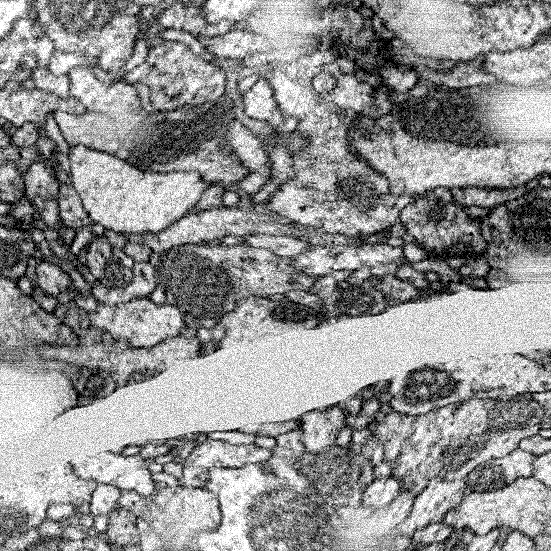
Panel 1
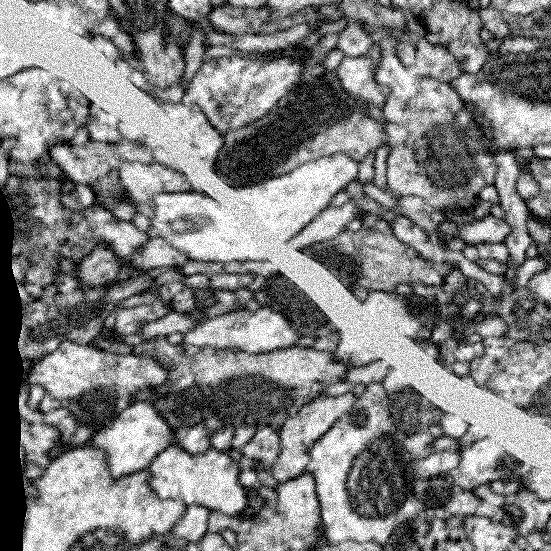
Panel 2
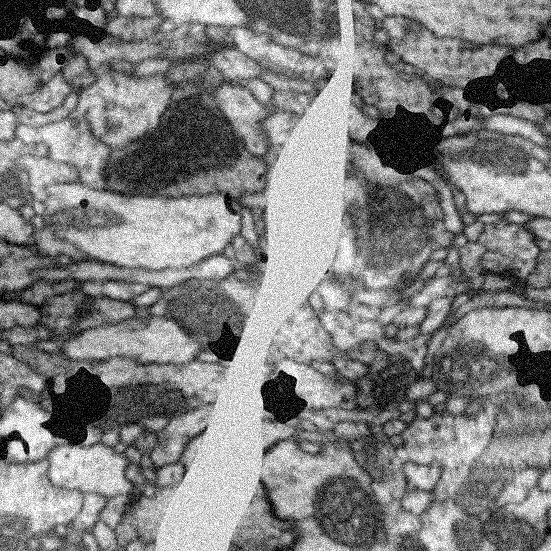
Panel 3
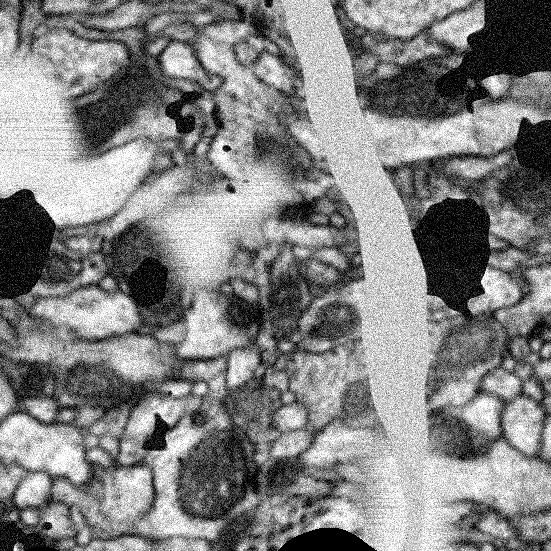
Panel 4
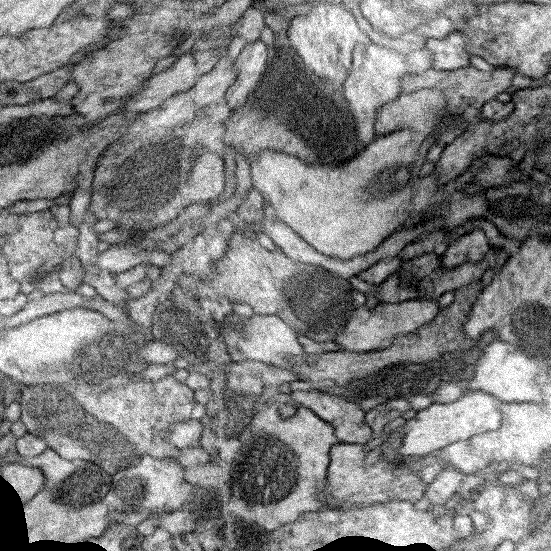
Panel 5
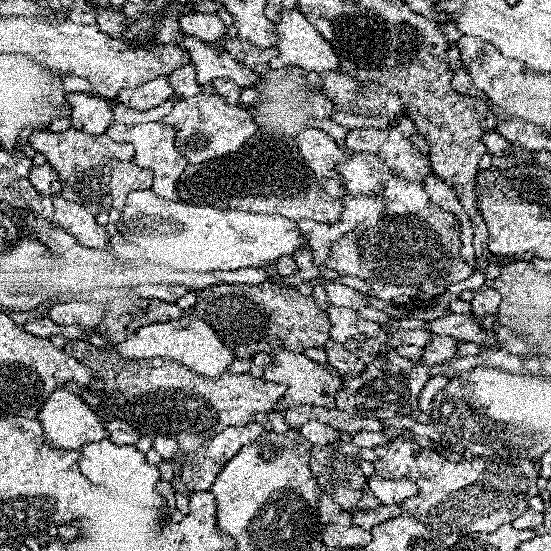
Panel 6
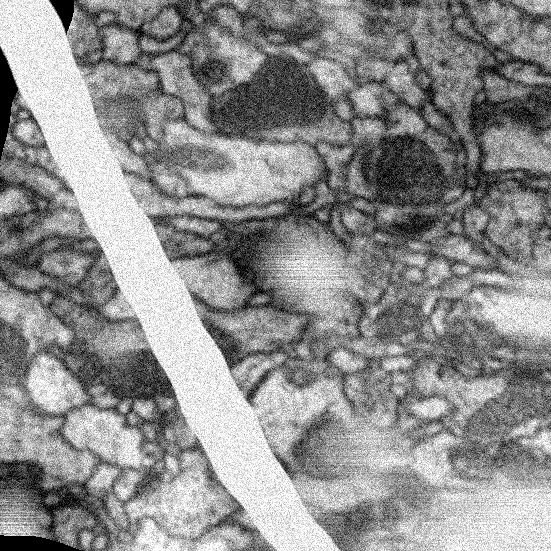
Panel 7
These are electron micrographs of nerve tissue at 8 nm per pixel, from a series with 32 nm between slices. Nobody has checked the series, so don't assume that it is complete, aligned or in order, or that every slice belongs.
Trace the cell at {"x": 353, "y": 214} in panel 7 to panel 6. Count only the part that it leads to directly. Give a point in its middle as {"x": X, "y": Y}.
{"x": 341, "y": 295}

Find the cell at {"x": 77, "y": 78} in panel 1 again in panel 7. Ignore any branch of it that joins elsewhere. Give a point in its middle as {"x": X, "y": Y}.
{"x": 176, "y": 73}

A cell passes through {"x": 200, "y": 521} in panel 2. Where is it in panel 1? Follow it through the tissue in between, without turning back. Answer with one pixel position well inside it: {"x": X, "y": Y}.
{"x": 106, "y": 497}

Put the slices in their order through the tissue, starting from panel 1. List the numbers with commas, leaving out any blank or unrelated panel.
1, 4, 2, 5, 3, 6, 7

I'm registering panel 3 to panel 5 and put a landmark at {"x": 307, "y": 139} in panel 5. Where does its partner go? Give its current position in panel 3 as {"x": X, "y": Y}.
{"x": 167, "y": 180}

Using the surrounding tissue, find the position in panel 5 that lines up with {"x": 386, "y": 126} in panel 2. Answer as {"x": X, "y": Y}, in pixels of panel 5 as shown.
{"x": 227, "y": 127}

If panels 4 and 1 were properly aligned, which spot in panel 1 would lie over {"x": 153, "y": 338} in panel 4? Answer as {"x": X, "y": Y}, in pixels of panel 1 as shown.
{"x": 198, "y": 338}

